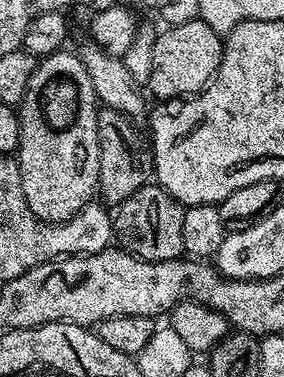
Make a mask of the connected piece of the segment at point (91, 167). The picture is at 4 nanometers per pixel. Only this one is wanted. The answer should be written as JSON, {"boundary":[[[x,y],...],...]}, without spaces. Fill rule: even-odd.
{"boundary":[[[60,49],[38,60],[22,103],[18,104],[19,146],[17,162],[21,185],[29,209],[46,223],[63,223],[96,198],[99,190],[99,142],[97,117],[100,104],[95,97],[93,81],[74,50]]]}

